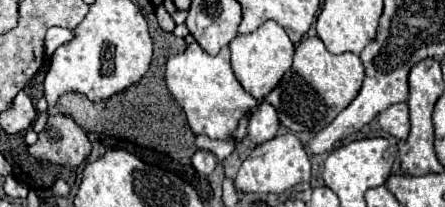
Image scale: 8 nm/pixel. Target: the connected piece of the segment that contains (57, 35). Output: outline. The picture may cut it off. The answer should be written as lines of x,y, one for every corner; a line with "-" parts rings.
51,27
51,29
47,31
47,35
45,35
45,57
51,57
53,51
55,51
59,45
71,41
71,37
73,37
73,33
71,33
69,29

